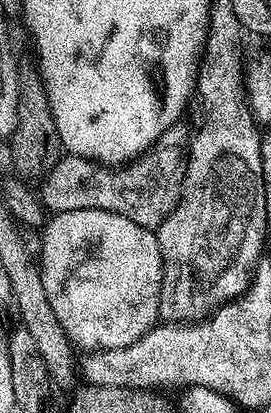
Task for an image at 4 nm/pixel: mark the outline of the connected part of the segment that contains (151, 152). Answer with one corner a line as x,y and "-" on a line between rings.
185,123
173,125
141,157
118,168
62,155
41,182
41,204
54,213
81,209
112,211
132,219
132,223
140,223
140,227
157,230
172,215
182,194
191,140
192,129

